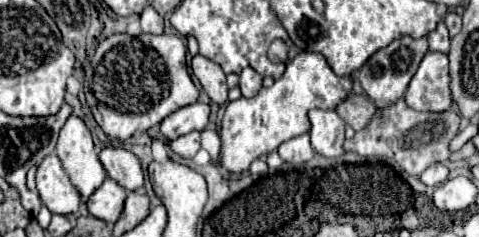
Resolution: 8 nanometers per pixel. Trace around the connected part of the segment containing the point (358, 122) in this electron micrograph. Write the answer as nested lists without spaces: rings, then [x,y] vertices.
[[[349,95],[339,107],[337,113],[339,117],[351,125],[355,131],[361,131],[369,125],[369,119],[373,119],[377,107],[373,105],[371,99],[363,97],[363,95]]]

